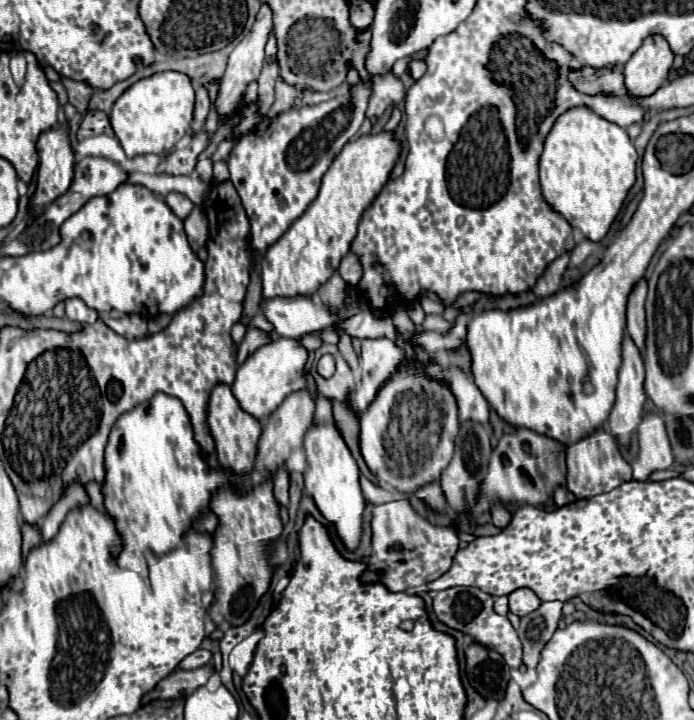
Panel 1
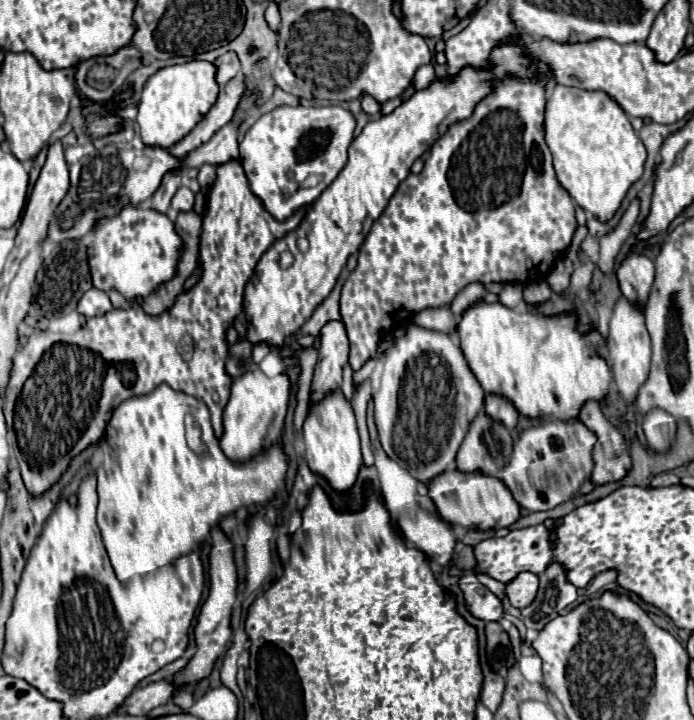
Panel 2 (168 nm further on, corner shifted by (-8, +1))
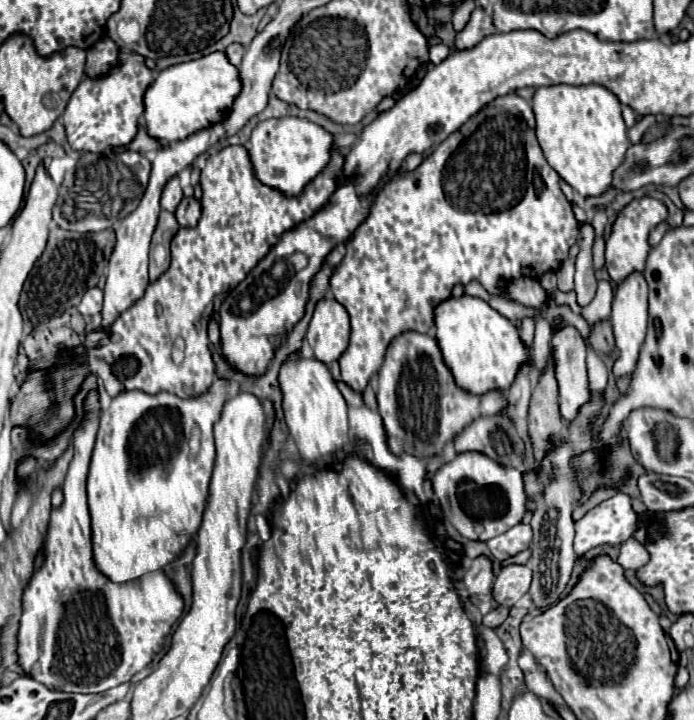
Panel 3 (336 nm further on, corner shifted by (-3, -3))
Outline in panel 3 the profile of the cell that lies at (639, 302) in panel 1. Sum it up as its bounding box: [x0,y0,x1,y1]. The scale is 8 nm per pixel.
[605,196,667,284]

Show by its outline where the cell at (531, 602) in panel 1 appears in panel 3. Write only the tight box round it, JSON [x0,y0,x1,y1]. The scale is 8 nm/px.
[493,566,531,608]

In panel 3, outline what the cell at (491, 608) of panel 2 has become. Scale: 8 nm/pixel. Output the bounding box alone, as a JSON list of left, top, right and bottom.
[465,556,493,596]

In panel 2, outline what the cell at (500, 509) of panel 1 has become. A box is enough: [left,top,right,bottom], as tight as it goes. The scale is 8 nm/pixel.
[428,468,520,532]

